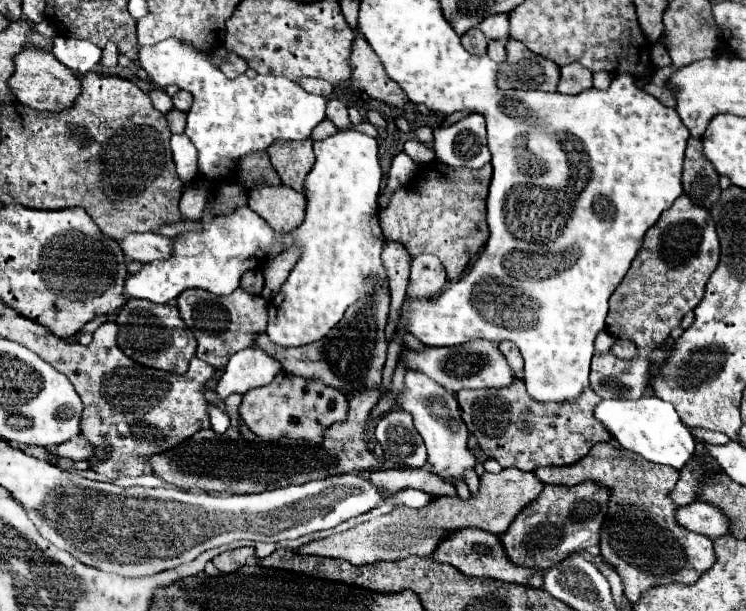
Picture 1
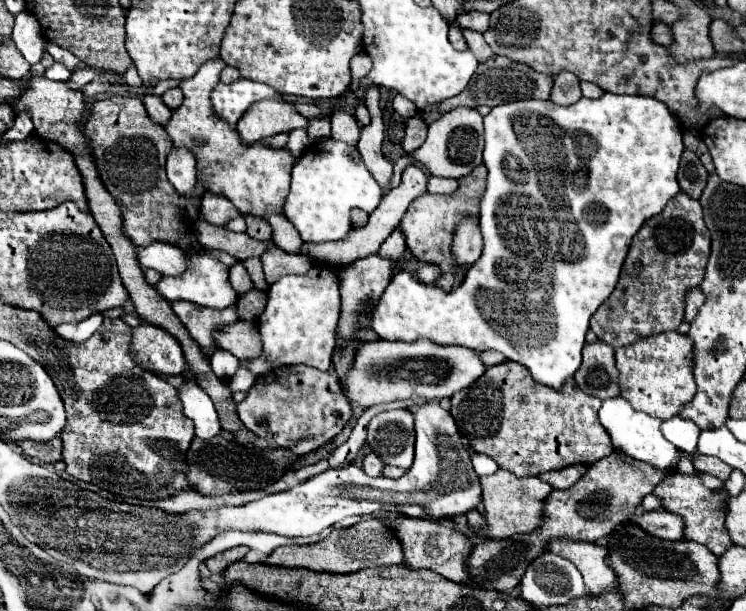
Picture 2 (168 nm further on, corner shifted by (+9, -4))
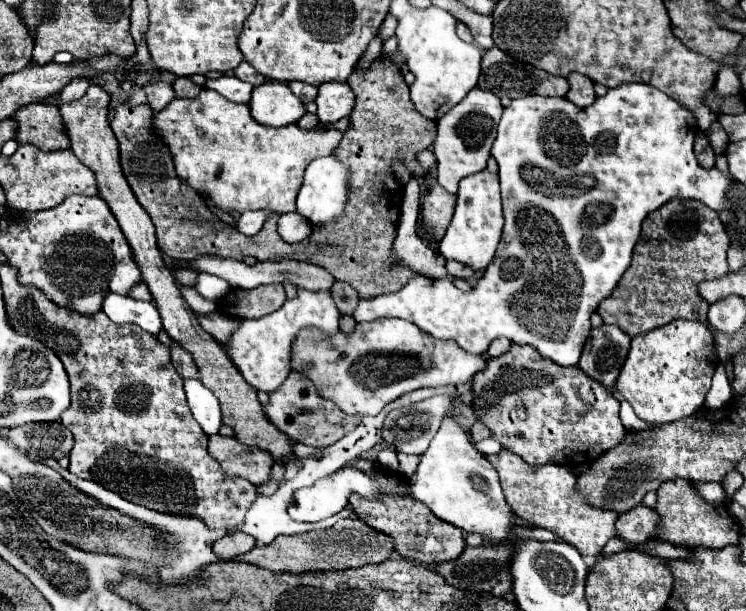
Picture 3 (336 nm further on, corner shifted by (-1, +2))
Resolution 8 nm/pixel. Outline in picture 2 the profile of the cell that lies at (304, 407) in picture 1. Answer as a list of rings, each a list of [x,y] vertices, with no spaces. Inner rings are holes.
[[[296,364],[280,366],[260,376],[246,398],[238,404],[238,416],[252,434],[304,456],[342,432],[352,416],[352,406],[348,406],[334,374]]]

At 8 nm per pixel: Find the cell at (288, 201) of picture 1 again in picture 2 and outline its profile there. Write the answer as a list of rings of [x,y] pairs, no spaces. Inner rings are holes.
[[[272,240],[268,242],[268,250],[260,256],[260,260],[262,260],[268,284],[276,282],[278,278],[282,278],[286,274],[308,272],[308,268],[314,262],[312,258],[292,258],[290,254],[284,254],[284,250],[280,250]]]

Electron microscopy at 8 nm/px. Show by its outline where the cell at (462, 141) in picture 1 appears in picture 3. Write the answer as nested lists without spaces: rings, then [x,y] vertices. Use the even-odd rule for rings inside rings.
[[[472,88],[460,104],[456,104],[446,116],[438,120],[438,136],[434,142],[434,154],[438,158],[438,184],[446,192],[456,194],[462,178],[486,168],[502,110],[504,108],[496,94],[492,94],[490,90]]]

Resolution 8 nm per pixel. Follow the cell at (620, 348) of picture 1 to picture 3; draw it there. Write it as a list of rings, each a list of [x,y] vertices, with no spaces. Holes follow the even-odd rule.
[[[674,320],[632,338],[628,358],[614,388],[632,404],[636,416],[648,424],[682,420],[702,408],[710,390],[716,360],[714,338],[708,326],[694,320]]]

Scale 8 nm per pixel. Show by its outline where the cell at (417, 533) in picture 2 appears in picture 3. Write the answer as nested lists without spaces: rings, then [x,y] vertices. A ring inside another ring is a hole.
[[[360,458],[358,462],[354,462],[354,468],[368,474],[378,482],[378,486],[382,488],[382,496],[376,498],[362,498],[358,494],[350,494],[348,502],[352,506],[352,510],[356,512],[356,516],[360,520],[364,520],[370,528],[384,532],[386,536],[390,536],[394,540],[394,550],[398,554],[402,554],[404,558],[416,558],[416,562],[432,566],[436,562],[446,562],[456,558],[466,542],[464,542],[464,534],[460,528],[454,528],[452,524],[440,520],[434,516],[434,512],[430,508],[426,508],[426,504],[414,500],[408,492],[408,478],[402,476],[400,472],[392,472],[386,470],[382,466],[378,466],[376,462],[364,460]]]

